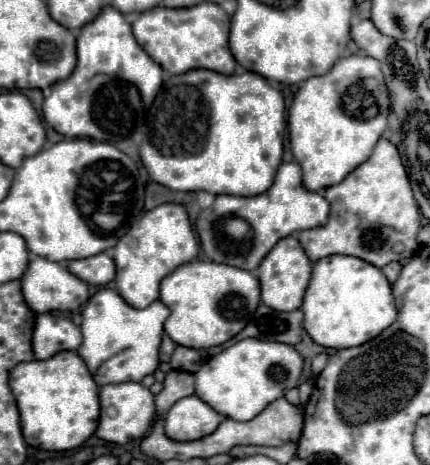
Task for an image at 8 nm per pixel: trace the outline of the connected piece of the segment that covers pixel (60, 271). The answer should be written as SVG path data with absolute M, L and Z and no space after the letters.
M34 256L28 264L28 270L22 276L22 294L26 304L36 312L36 314L46 314L46 312L72 312L78 310L82 304L88 300L88 286L74 274L70 274L64 266L58 262L44 260L40 256Z

